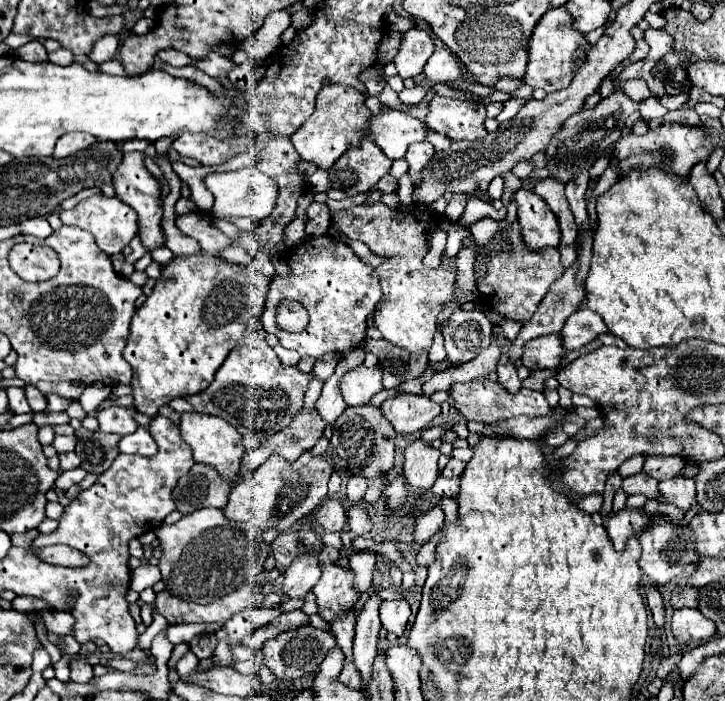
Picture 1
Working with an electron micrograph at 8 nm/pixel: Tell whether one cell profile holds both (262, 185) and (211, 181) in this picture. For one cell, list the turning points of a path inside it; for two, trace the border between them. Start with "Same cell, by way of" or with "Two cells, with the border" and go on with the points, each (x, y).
Same cell, by way of (252, 171)

